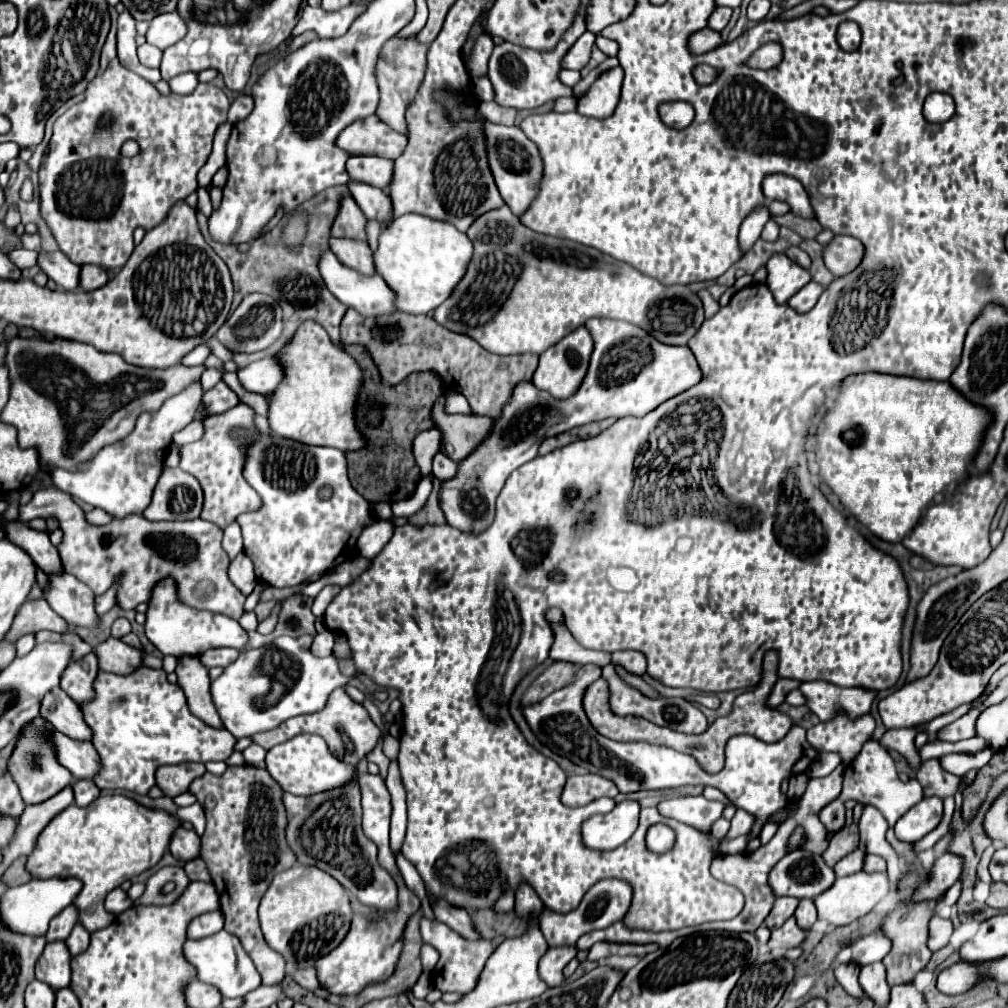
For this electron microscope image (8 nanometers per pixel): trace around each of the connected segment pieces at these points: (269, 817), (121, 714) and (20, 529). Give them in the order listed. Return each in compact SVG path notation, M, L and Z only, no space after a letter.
M236 765L228 767L220 777L212 773L198 777L192 781L188 791L196 795L206 813L206 831L202 835L200 857L208 865L212 883L220 895L220 909L226 919L224 929L242 941L242 947L262 975L262 985L282 983L286 975L284 961L282 955L274 953L274 949L270 949L262 937L258 925L258 905L274 875L298 863L296 853L286 841L288 817L282 801L284 789L266 769Z
M140 667L130 675L114 675L100 673L94 683L96 699L92 703L82 705L82 713L86 723L94 729L94 747L100 753L102 769L94 777L94 783L100 789L126 789L146 795L150 787L156 783L156 769L160 765L176 765L176 763L208 763L208 761L226 761L236 745L236 737L228 733L228 729L216 729L194 717L188 709L186 695L180 685L172 685L166 681L166 673L162 669Z
M14 521L14 523L6 525L6 535L16 545L22 545L26 549L26 553L30 553L30 557L34 557L34 563L44 573L48 573L48 575L64 573L62 559L58 555L58 549L50 543L48 533L38 533L36 529L26 529L24 523Z

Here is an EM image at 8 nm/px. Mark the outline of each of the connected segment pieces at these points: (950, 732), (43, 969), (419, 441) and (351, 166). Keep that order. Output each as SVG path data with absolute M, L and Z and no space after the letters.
M972 709L964 717L960 717L958 721L946 725L944 729L938 731L938 739L942 739L942 741L960 741L960 739L974 737L976 735L974 733L974 723L976 723L980 711L982 709Z
M64 941L46 943L42 957L36 963L36 979L50 985L54 991L70 987L72 971L70 971L70 951Z
M440 429L422 431L414 439L414 457L416 457L416 463L418 463L420 471L422 471L422 475L430 473L432 459L440 451L440 447L442 447L442 431Z
M370 155L350 157L346 161L346 171L352 181L362 181L378 189L388 189L394 177L394 161Z

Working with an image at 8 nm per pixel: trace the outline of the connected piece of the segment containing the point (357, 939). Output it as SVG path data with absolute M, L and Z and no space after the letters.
M354 915L350 933L342 941L342 945L338 945L326 957L318 959L318 967L316 967L318 977L320 977L322 985L334 995L356 995L366 985L384 981L392 975L400 949L402 949L400 933L398 933L398 929L394 929L392 923L380 923L380 925L372 927L366 923L364 917Z

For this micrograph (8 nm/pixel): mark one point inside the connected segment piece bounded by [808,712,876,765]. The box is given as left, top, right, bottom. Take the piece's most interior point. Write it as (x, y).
(846, 736)

